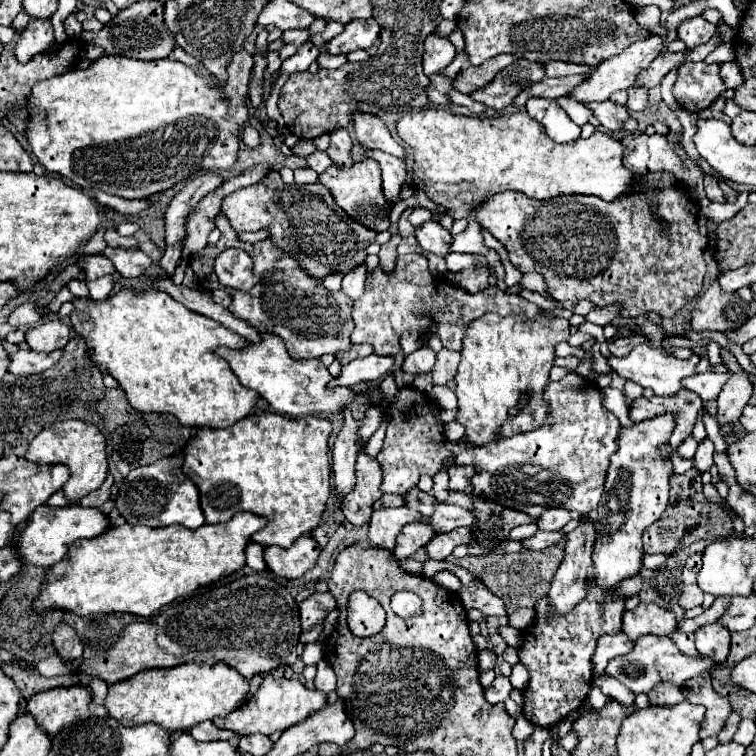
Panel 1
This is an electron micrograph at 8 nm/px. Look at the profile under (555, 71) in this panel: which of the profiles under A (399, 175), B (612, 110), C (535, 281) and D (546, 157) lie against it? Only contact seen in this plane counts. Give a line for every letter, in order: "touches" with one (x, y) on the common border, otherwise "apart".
A: apart
B: apart
C: apart
D: apart

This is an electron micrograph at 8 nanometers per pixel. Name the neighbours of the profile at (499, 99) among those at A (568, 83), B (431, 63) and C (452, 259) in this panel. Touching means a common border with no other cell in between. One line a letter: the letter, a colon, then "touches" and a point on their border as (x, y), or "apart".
A: touches (525, 88)
B: apart
C: apart

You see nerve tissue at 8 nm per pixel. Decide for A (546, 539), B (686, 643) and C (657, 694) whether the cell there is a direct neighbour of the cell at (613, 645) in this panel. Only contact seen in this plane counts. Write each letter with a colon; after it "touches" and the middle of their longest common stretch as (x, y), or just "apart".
A: apart
B: apart
C: apart

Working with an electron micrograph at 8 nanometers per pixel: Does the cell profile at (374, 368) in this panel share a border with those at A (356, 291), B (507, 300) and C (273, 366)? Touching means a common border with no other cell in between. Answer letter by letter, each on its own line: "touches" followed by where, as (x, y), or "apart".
A: apart
B: touches (383, 355)
C: touches (337, 385)

